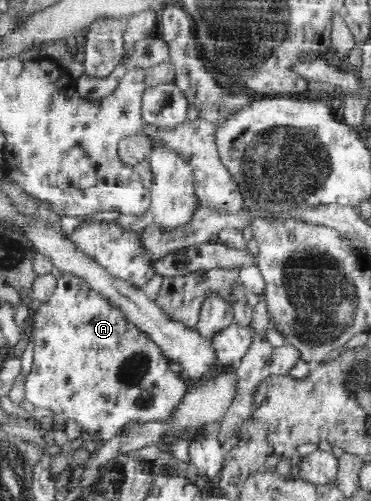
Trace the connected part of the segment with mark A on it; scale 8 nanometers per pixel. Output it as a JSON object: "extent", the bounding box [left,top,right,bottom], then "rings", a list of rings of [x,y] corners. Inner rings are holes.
{"extent":[25,273,187,443],"rings":[[[63,273],[57,279],[56,290],[47,301],[40,303],[34,322],[33,363],[26,376],[25,399],[31,407],[63,413],[67,419],[74,419],[82,433],[90,434],[99,443],[114,440],[131,425],[168,420],[186,394],[187,384],[170,369],[171,360],[158,343],[130,322],[118,305],[75,274]]]}

